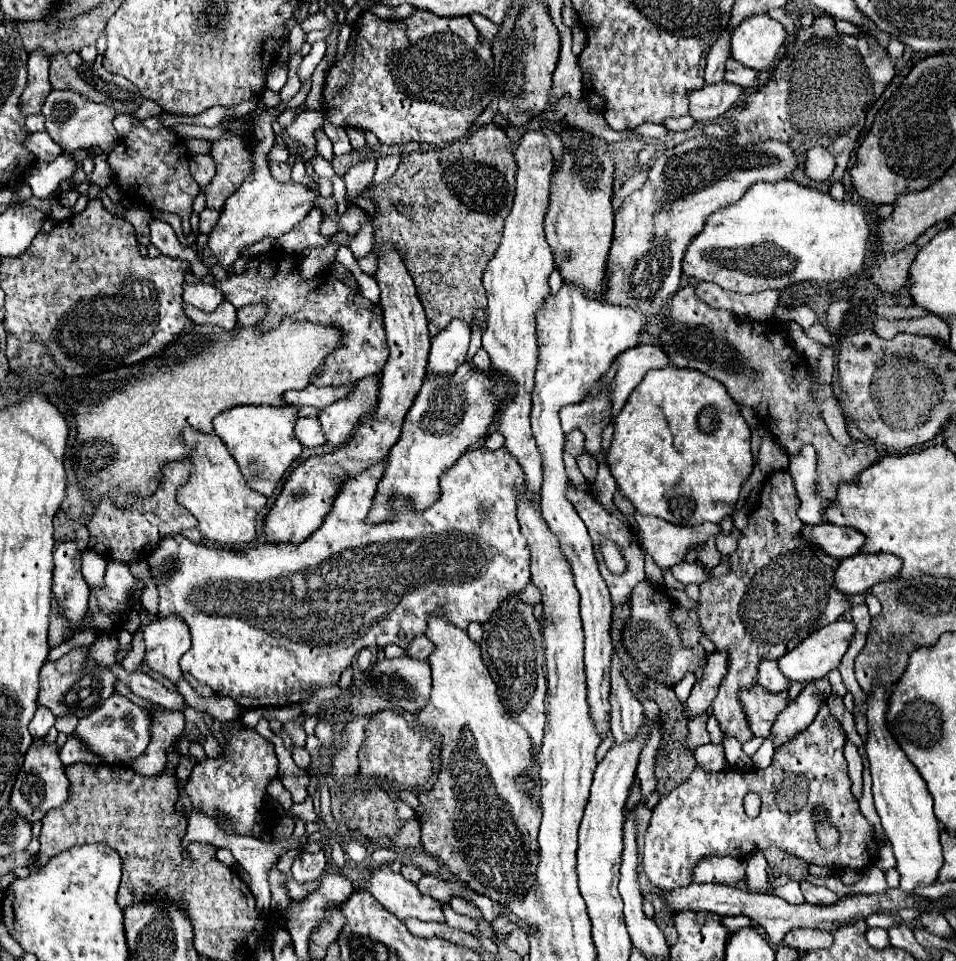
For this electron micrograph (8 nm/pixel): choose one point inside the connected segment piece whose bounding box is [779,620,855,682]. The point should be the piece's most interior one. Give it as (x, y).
(821, 652)

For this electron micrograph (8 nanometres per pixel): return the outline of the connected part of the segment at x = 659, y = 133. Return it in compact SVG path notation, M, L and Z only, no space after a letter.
M641 124L635 128L635 132L647 138L655 138L655 140L663 140L669 134L669 130L663 124Z

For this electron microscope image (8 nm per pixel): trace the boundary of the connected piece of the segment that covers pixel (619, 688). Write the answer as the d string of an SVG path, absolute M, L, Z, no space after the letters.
M613 650L611 660L611 690L609 690L609 704L611 704L611 732L615 742L623 742L631 738L645 720L643 708L629 688L627 680L623 678L623 666L619 650Z

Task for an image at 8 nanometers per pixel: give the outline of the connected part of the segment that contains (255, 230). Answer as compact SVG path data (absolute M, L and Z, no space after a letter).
M267 110L255 118L253 122L253 130L257 136L257 144L253 150L255 152L255 172L239 186L239 190L233 196L227 198L219 222L209 232L207 246L215 258L215 264L219 264L223 270L229 270L233 262L243 254L243 250L249 248L251 244L261 242L265 236L279 238L281 234L289 232L313 208L313 200L317 198L317 192L309 190L303 184L295 184L295 182L281 184L271 176L265 156L275 142L275 134L273 134L275 118L277 114L273 110Z

